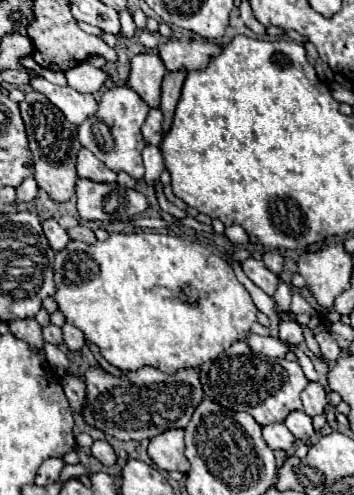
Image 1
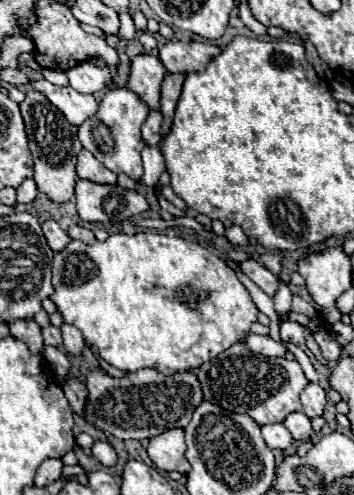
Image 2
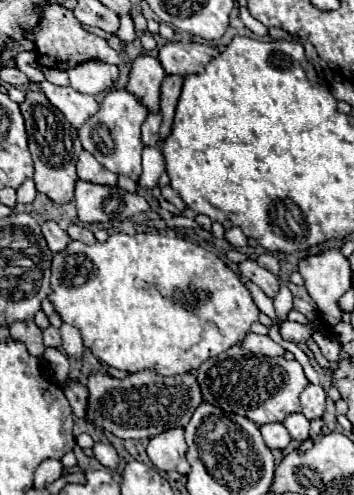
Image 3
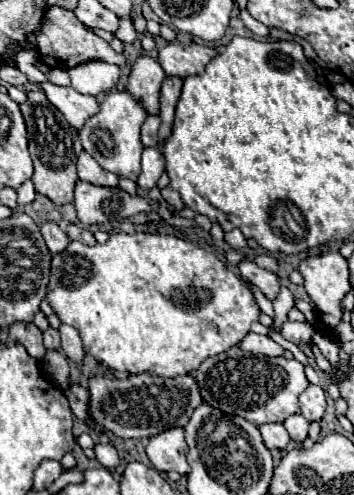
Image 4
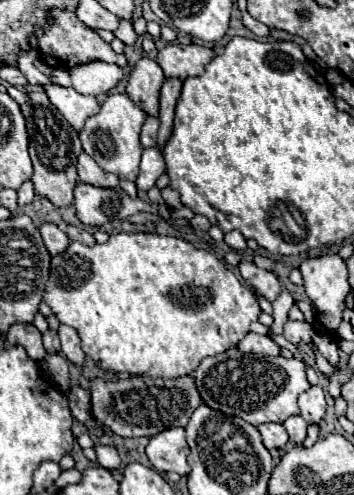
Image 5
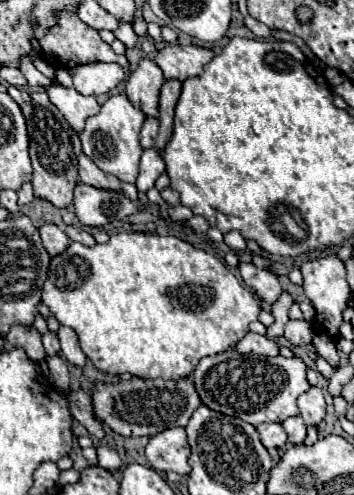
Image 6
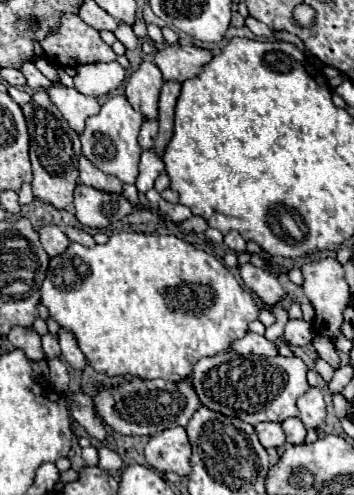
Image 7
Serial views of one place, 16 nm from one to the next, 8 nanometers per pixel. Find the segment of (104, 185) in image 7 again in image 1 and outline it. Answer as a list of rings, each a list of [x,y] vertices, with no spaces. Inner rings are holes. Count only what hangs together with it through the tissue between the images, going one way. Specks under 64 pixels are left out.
[[[80,148],[76,170],[78,170],[80,178],[88,178],[88,180],[96,180],[96,182],[116,182],[116,172],[112,172],[88,148]]]

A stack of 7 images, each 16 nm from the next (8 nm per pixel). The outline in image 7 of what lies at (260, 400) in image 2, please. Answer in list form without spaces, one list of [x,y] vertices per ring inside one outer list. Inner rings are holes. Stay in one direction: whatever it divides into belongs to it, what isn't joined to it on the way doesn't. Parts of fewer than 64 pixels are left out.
[[[228,350],[200,360],[194,368],[192,384],[206,408],[256,426],[260,422],[284,422],[290,416],[298,416],[296,400],[310,388],[306,370],[306,364],[298,356],[236,356],[236,352]]]

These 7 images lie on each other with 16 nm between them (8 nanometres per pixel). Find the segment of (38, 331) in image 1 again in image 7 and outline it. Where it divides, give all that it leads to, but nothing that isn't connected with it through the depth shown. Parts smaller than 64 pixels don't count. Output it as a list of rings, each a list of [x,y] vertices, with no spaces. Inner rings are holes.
[[[14,326],[10,330],[10,334],[6,336],[8,344],[14,348],[24,350],[24,354],[36,362],[36,360],[44,360],[44,350],[42,350],[42,342],[40,342],[40,334],[34,328],[24,328],[24,326]]]

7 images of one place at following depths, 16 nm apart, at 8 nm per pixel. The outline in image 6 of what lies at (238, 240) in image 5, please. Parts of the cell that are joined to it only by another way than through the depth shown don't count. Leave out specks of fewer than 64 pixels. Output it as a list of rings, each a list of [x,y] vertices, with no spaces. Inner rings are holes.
[[[232,230],[232,232],[228,232],[226,236],[224,236],[224,242],[232,248],[232,250],[236,250],[236,252],[242,252],[242,250],[246,250],[246,240],[242,238],[242,234],[238,232],[238,230]]]

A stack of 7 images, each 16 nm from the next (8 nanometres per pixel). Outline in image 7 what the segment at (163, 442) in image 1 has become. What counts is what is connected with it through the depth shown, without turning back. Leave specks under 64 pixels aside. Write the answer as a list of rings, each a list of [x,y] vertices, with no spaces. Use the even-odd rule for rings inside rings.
[[[182,426],[152,436],[144,454],[148,464],[158,472],[176,472],[180,476],[190,474],[190,444]]]

